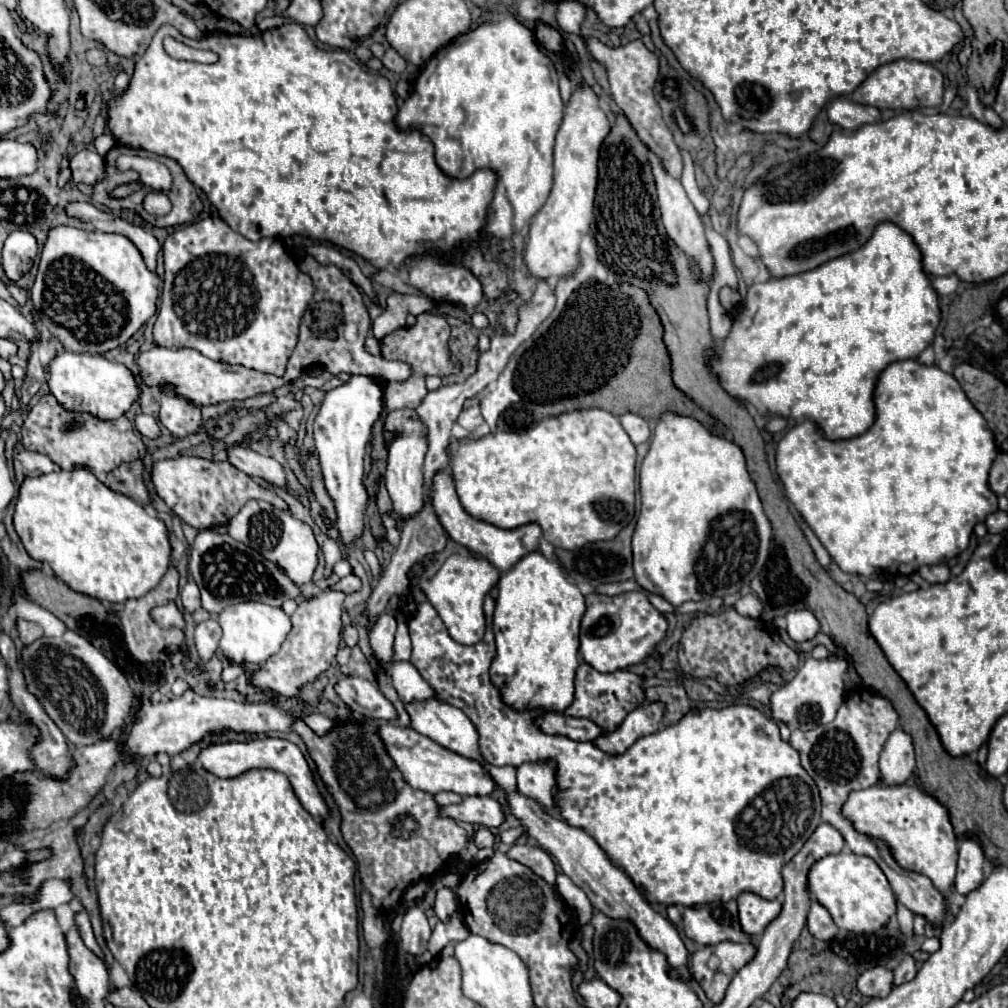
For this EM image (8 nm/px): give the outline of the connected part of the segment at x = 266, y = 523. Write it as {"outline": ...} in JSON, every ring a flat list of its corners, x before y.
{"outline":[[248,501,246,507,242,507,242,511,234,515,234,519,230,519,228,527,232,539,246,543,262,557,276,563,296,585,306,585,308,581,312,581,318,563,318,543,308,523,284,513,282,509,276,509,266,501]]}

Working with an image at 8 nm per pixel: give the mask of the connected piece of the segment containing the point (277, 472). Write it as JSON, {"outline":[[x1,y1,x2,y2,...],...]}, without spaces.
{"outline":[[230,447,228,449,230,453,230,463,234,467,238,467,240,471,244,471,246,475,254,475,254,477,260,477,276,487,286,487,288,485,288,479,286,479,286,473,282,469,282,465,272,459,272,457,266,457,266,455,260,455,248,447]]}

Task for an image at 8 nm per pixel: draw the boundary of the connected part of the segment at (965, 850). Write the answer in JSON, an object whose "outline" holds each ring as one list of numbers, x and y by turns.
{"outline":[[962,839,958,843,958,869,954,877,954,891,960,895,968,895,974,887,982,885,984,879,984,853,976,839]]}

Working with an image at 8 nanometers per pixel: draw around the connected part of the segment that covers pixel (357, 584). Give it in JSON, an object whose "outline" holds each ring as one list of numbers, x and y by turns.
{"outline":[[354,573,348,575,348,577,342,577,338,583,330,585,330,589,334,589,334,591,342,591,342,593,346,593,346,595,356,593,360,587,362,587,362,581,360,581,360,577,354,575]]}

